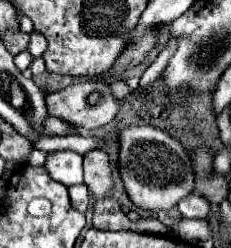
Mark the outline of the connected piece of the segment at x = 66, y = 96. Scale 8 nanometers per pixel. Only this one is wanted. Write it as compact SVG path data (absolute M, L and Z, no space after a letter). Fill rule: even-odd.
M88 80L88 82L80 82L80 84L72 84L60 92L52 92L46 96L46 108L50 116L62 118L78 128L86 128L86 130L94 130L100 128L108 122L112 122L116 118L116 114L122 108L122 102L116 100L110 92L110 86L102 80Z

